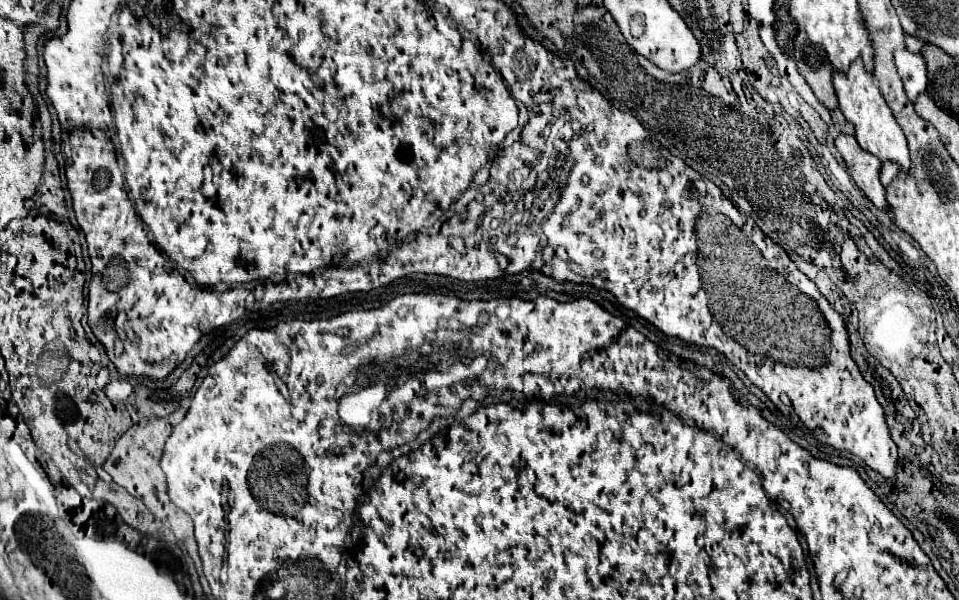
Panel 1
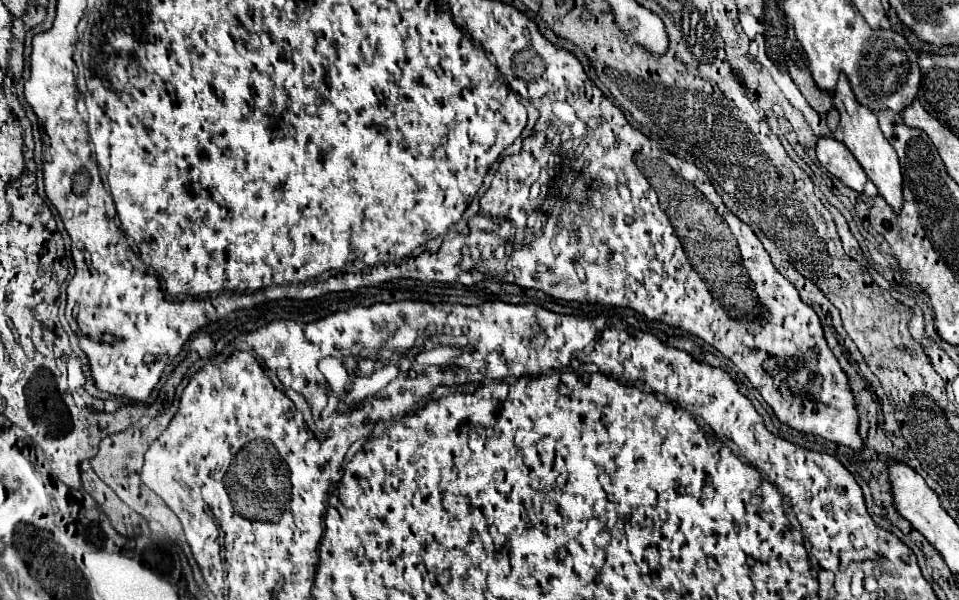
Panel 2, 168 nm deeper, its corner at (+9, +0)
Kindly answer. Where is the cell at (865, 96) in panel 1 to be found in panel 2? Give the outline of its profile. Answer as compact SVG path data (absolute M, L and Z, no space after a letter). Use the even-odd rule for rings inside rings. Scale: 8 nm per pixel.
M840 75L838 87L834 91L834 107L840 111L842 143L850 149L850 153L862 165L868 179L878 187L878 195L892 207L892 211L900 213L900 209L902 209L902 173L900 173L900 165L898 165L898 155L896 155L894 147L884 139L884 135L878 127L876 115L872 111L868 111L864 105L856 103L850 83L844 75Z

